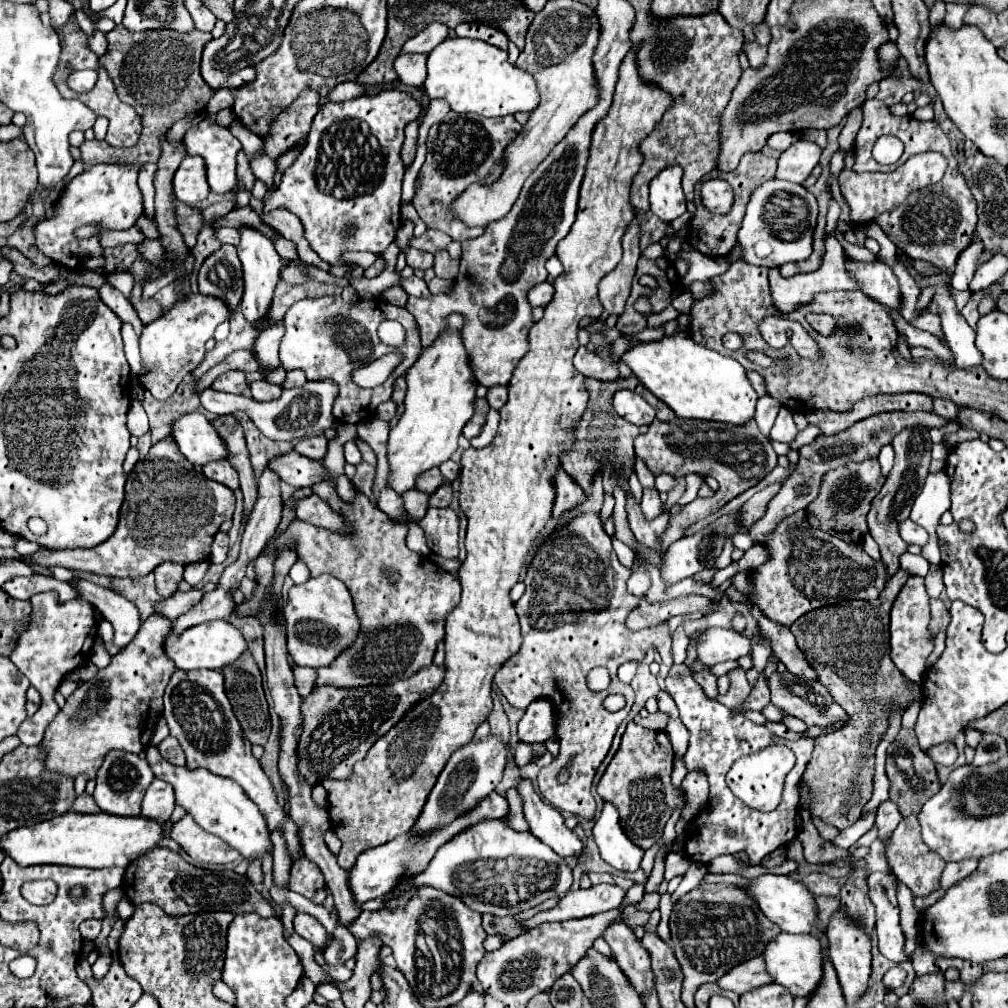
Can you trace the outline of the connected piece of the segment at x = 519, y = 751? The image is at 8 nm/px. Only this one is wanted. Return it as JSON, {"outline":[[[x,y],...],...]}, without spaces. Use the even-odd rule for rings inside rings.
{"outline":[[[519,743],[519,745],[515,747],[515,763],[517,763],[519,767],[527,765],[527,763],[531,761],[531,753],[533,753],[535,749],[541,749],[541,755],[545,753],[545,745],[543,745],[543,743],[541,743],[541,745],[527,745],[527,743]]]}

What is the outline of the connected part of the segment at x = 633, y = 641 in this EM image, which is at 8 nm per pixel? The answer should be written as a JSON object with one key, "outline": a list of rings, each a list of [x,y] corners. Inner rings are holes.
{"outline":[[[583,513],[555,529],[529,563],[523,579],[525,593],[515,603],[523,635],[521,651],[495,675],[495,683],[507,701],[513,705],[521,703],[521,709],[535,699],[559,701],[562,705],[555,727],[561,753],[551,765],[539,771],[537,783],[541,795],[551,806],[573,815],[595,815],[595,799],[591,795],[593,777],[635,701],[631,685],[623,685],[617,679],[619,665],[625,661],[643,661],[645,653],[653,647],[657,647],[665,665],[671,665],[671,637],[667,623],[639,633],[631,633],[625,627],[627,613],[635,609],[639,599],[625,591],[631,571],[619,561],[615,581],[615,561],[611,537],[605,533],[599,515]],[[593,667],[609,669],[609,689],[595,693],[587,687],[585,677]],[[611,693],[621,693],[627,699],[627,705],[617,713],[609,713],[603,707],[603,699]],[[565,767],[569,767],[569,779],[561,783],[559,773]]]}

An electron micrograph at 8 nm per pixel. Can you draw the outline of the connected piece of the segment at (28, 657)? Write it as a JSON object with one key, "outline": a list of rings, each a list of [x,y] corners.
{"outline":[[[45,591],[45,593],[37,593],[35,597],[31,597],[31,603],[35,605],[35,617],[29,629],[23,631],[23,637],[19,639],[17,647],[13,649],[11,661],[31,681],[31,685],[41,693],[43,701],[39,705],[39,711],[27,717],[17,731],[17,737],[21,739],[23,745],[39,745],[43,741],[47,725],[59,713],[59,705],[53,699],[59,683],[63,681],[65,675],[69,675],[79,665],[89,661],[93,639],[97,635],[97,621],[95,621],[93,605],[83,599],[61,603],[57,597],[57,591]]]}

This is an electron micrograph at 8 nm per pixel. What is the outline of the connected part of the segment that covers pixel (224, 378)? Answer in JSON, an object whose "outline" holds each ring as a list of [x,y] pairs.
{"outline":[[[227,371],[223,375],[219,375],[211,389],[223,391],[223,393],[233,393],[233,395],[241,395],[247,389],[247,381],[245,381],[245,373],[239,371]]]}

